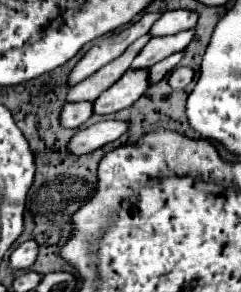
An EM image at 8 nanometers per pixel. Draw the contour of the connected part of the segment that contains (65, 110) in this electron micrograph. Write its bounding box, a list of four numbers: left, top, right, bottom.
[59,103,91,129]

